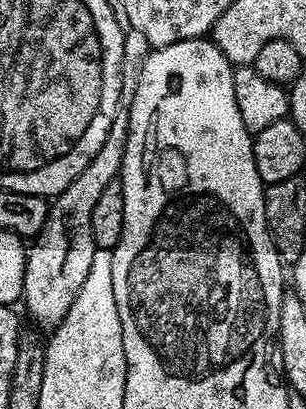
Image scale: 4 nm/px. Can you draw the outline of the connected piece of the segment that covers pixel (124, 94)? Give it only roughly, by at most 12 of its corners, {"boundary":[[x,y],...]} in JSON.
{"boundary":[[126,33],[103,148],[52,199],[28,247],[23,303],[42,331],[67,316],[98,250],[91,211],[118,181],[147,36]]}

